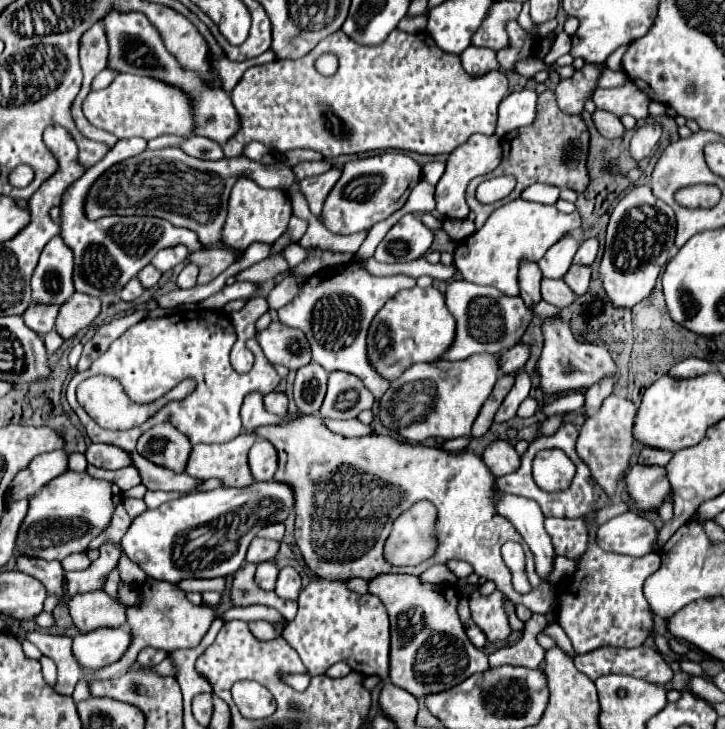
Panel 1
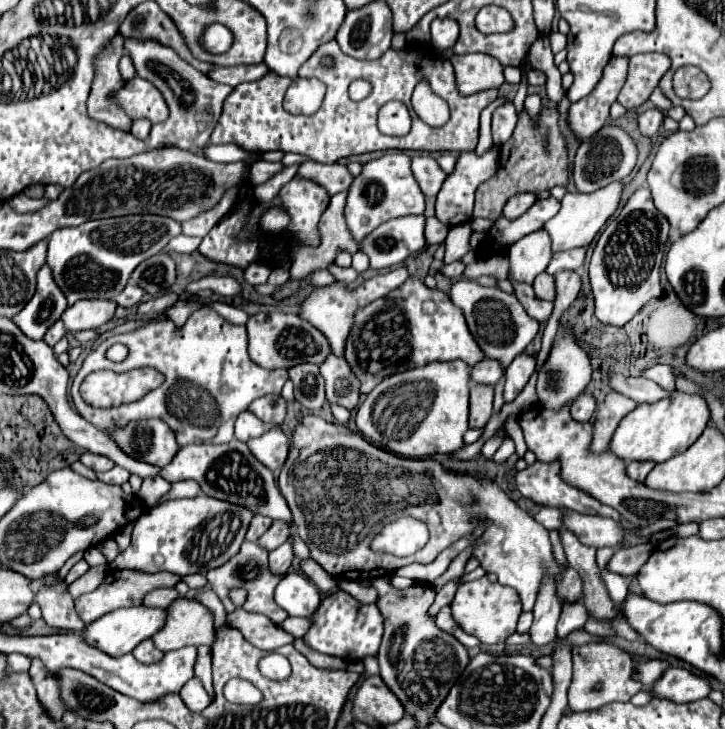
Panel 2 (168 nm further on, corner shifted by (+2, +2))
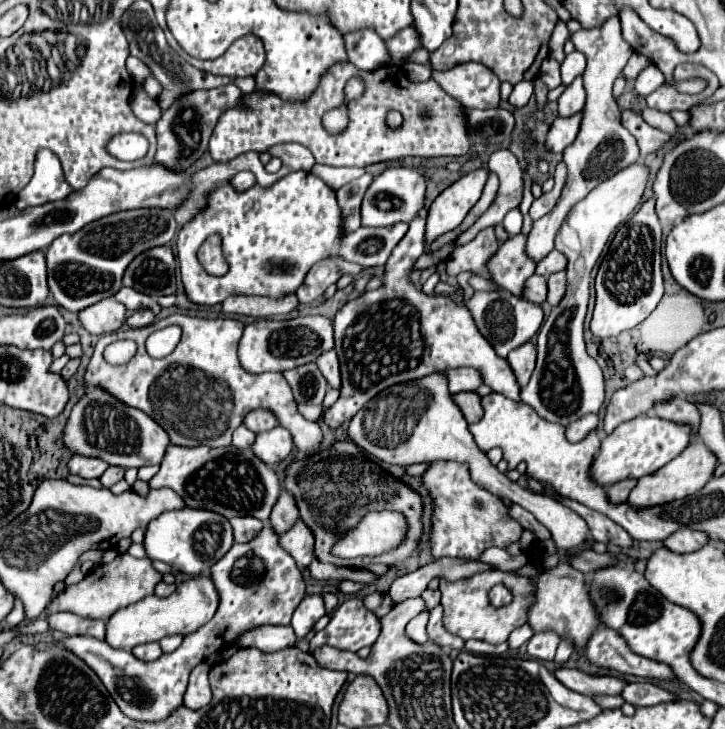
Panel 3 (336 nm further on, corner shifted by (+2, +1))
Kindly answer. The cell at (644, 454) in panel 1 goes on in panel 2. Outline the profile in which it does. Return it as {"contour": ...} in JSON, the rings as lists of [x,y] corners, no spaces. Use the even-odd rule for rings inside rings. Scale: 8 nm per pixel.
{"contour":[[[630,461],[628,467],[626,467],[626,473],[636,479],[636,481],[644,481],[646,475],[654,469],[654,461]]]}

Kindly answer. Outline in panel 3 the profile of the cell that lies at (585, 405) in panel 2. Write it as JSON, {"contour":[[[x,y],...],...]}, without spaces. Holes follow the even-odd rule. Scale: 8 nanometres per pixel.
{"contour":[[[588,414],[586,418],[580,418],[578,422],[572,422],[570,426],[566,426],[566,438],[570,442],[580,442],[588,436],[588,432],[598,428],[598,416],[596,414]]]}

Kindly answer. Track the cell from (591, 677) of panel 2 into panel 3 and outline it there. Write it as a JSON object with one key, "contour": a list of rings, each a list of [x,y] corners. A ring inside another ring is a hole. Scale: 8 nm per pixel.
{"contour":[[[596,696],[594,698],[598,705],[603,709],[620,708],[624,702],[622,702],[622,696]]]}

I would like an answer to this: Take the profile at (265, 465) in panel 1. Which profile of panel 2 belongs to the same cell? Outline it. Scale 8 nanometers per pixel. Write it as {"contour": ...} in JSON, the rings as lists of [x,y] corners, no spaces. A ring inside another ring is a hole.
{"contour":[[[276,429],[276,431],[264,433],[258,439],[250,439],[248,447],[262,465],[276,471],[284,465],[284,461],[288,457],[288,441],[290,441],[288,435],[280,429]]]}

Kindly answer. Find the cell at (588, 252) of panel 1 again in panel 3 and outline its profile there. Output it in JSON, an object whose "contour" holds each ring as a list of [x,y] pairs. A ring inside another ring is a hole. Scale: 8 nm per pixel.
{"contour":[[[552,250],[548,256],[544,256],[540,262],[538,262],[538,266],[536,266],[536,272],[540,274],[540,276],[550,276],[550,274],[554,274],[554,272],[560,272],[560,270],[564,270],[566,268],[566,256],[562,256],[558,250]]]}

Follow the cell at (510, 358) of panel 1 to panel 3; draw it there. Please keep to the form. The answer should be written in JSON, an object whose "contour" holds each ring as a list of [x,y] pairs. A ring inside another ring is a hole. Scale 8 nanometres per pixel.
{"contour":[[[452,368],[446,370],[448,378],[448,390],[450,394],[464,392],[464,390],[476,390],[482,384],[482,376],[474,368]]]}

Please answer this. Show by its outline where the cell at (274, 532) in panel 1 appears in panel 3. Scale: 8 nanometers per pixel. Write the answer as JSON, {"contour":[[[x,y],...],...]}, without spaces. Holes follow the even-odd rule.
{"contour":[[[242,516],[242,518],[230,518],[232,530],[234,530],[234,542],[250,542],[258,530],[262,530],[262,522],[258,518]]]}

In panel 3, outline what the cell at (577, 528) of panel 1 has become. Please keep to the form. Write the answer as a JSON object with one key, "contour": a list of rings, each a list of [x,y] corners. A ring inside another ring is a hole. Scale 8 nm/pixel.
{"contour":[[[602,624],[590,638],[586,656],[594,666],[616,670],[618,674],[678,682],[670,666],[634,654],[630,648],[626,648],[626,642],[622,642],[622,638],[614,634],[614,630],[606,630]]]}

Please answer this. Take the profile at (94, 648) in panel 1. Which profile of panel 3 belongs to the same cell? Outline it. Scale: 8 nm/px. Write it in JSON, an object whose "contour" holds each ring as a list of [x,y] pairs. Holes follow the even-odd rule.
{"contour":[[[206,572],[200,576],[190,576],[188,580],[178,584],[174,594],[166,598],[146,596],[140,602],[118,610],[118,614],[114,614],[106,624],[106,642],[114,648],[132,650],[138,644],[158,642],[160,638],[170,634],[182,634],[182,636],[192,634],[194,630],[198,630],[200,626],[212,620],[212,616],[218,610],[218,604],[220,604],[220,596],[210,574]]]}

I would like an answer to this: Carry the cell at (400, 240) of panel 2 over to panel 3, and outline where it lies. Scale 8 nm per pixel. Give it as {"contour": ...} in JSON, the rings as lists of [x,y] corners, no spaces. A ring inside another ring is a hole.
{"contour":[[[292,172],[268,188],[254,184],[246,192],[236,192],[228,182],[218,182],[210,190],[206,198],[206,206],[190,222],[186,222],[178,232],[180,276],[182,276],[182,284],[184,284],[184,292],[188,300],[198,306],[216,306],[216,304],[222,304],[230,296],[268,296],[278,300],[288,294],[294,294],[302,286],[308,270],[326,258],[340,256],[364,268],[384,266],[390,252],[402,240],[406,230],[408,230],[408,224],[394,224],[390,228],[362,226],[356,232],[346,232],[344,228],[340,228],[340,206],[336,202],[336,192],[312,172]],[[210,234],[218,234],[222,238],[224,256],[230,264],[228,274],[220,278],[206,274],[206,270],[197,260],[197,250]]]}

